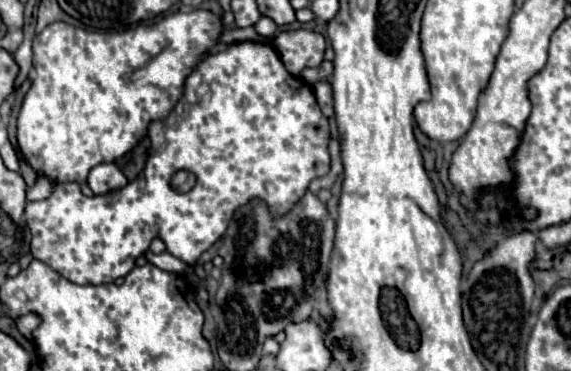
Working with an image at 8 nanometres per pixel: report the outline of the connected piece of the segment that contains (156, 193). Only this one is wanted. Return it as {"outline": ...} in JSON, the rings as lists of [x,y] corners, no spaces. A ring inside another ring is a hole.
{"outline":[[[237,41],[237,43],[229,45],[225,51],[209,55],[205,61],[197,63],[197,67],[185,77],[183,95],[177,101],[177,105],[171,109],[171,113],[165,119],[151,121],[149,123],[149,133],[151,133],[151,147],[149,147],[149,157],[147,157],[145,169],[133,181],[129,181],[125,187],[109,191],[105,195],[85,197],[81,193],[79,183],[61,183],[61,185],[55,185],[51,189],[51,195],[47,199],[27,203],[27,207],[25,207],[25,221],[29,217],[27,227],[29,227],[31,235],[33,235],[33,239],[31,239],[31,253],[33,253],[35,259],[47,263],[51,269],[55,269],[59,275],[63,275],[71,283],[79,283],[79,285],[111,283],[111,281],[115,281],[119,277],[125,277],[127,271],[131,271],[133,261],[149,249],[149,243],[155,237],[159,237],[165,243],[165,247],[167,247],[167,251],[171,255],[175,255],[177,259],[193,265],[193,263],[197,263],[199,255],[203,251],[207,251],[225,233],[227,223],[231,221],[231,211],[235,211],[235,207],[239,207],[239,203],[247,203],[247,199],[259,197],[259,199],[265,199],[269,203],[269,207],[271,207],[271,211],[275,211],[275,215],[283,215],[283,211],[289,211],[305,195],[311,179],[321,177],[321,175],[325,175],[329,171],[329,151],[327,151],[329,125],[327,125],[327,117],[321,113],[321,109],[317,105],[317,99],[313,95],[313,89],[307,83],[303,83],[299,77],[293,77],[291,73],[287,73],[283,63],[281,63],[281,59],[279,59],[279,55],[275,55],[275,49],[271,45],[267,45],[267,43]],[[181,169],[195,175],[197,181],[195,181],[193,189],[187,191],[187,193],[165,193],[165,189],[171,187],[171,177],[177,171],[181,171]]]}

